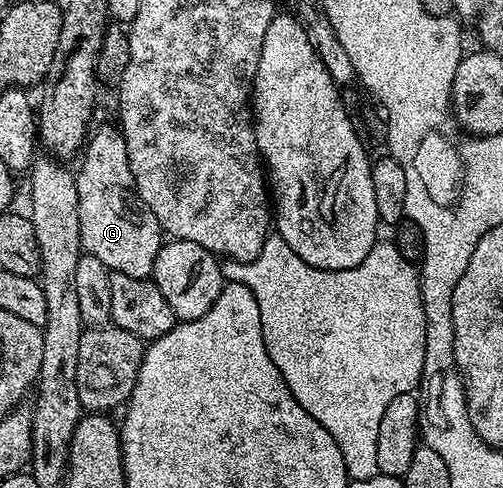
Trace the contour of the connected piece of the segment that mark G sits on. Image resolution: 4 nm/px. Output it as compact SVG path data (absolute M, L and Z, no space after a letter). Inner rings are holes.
M102 125L97 129L98 126L89 134L84 146L84 156L81 158L81 161L83 160L82 170L79 168L76 173L82 248L89 256L100 259L100 263L104 263L107 269L113 272L149 278L154 272L156 255L162 250L164 244L162 224L158 222L156 215L152 215L150 209L135 204L134 180L132 179L121 128L114 126L113 129L110 125Z

